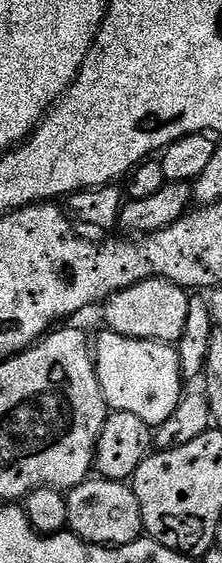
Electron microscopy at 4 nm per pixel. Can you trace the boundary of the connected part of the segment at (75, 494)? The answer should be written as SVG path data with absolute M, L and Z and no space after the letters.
M87 479L67 493L68 528L76 537L82 537L93 545L126 545L142 536L145 524L139 511L139 499L133 494L132 484L124 481L107 481L104 479Z

